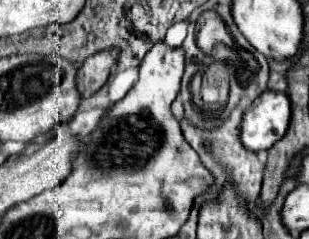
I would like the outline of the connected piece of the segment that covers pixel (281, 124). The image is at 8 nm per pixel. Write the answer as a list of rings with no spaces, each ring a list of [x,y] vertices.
[[[262,92],[240,122],[240,142],[252,152],[268,150],[278,142],[290,122],[290,100],[284,92]]]

